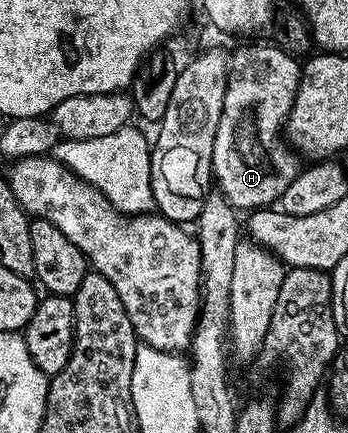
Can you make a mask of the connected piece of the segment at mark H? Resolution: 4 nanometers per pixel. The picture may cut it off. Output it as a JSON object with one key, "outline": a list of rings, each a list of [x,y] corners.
{"outline":[[[242,45],[235,53],[233,51],[229,54],[227,90],[224,91],[223,114],[220,115],[216,130],[211,163],[217,192],[239,211],[273,206],[284,195],[284,191],[288,191],[288,183],[292,183],[292,179],[296,179],[300,172],[299,154],[291,148],[284,136],[286,121],[296,99],[300,65],[293,61],[294,57],[285,48],[282,49],[274,45]]]}

